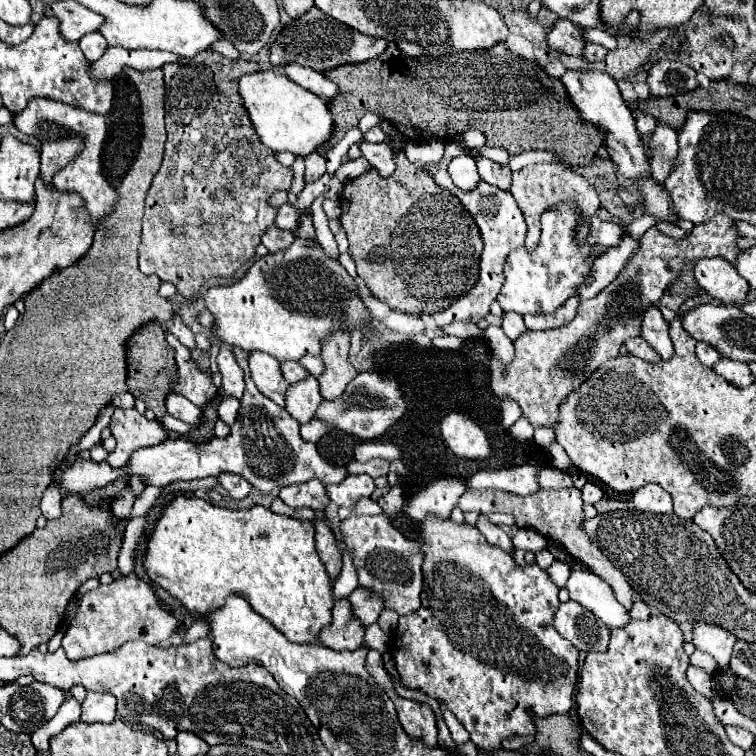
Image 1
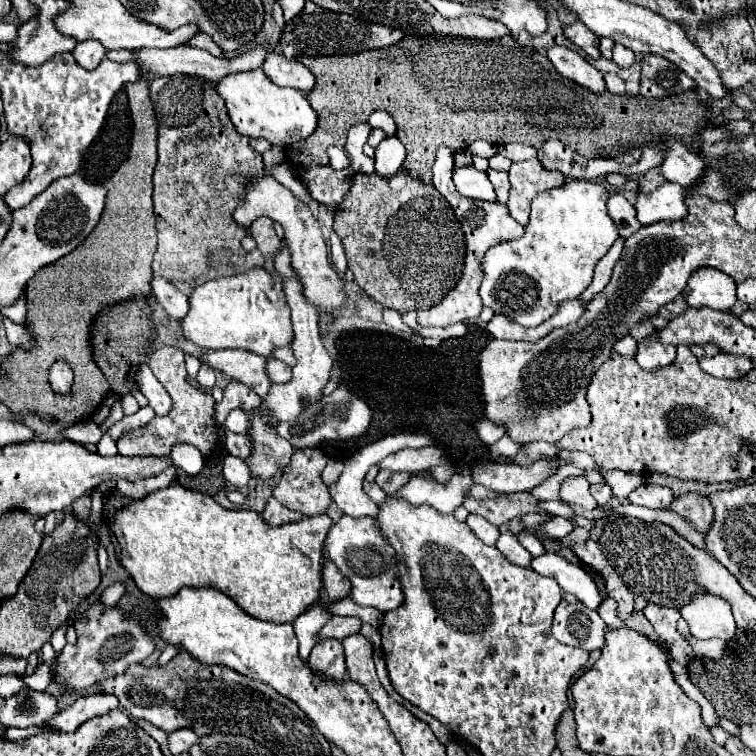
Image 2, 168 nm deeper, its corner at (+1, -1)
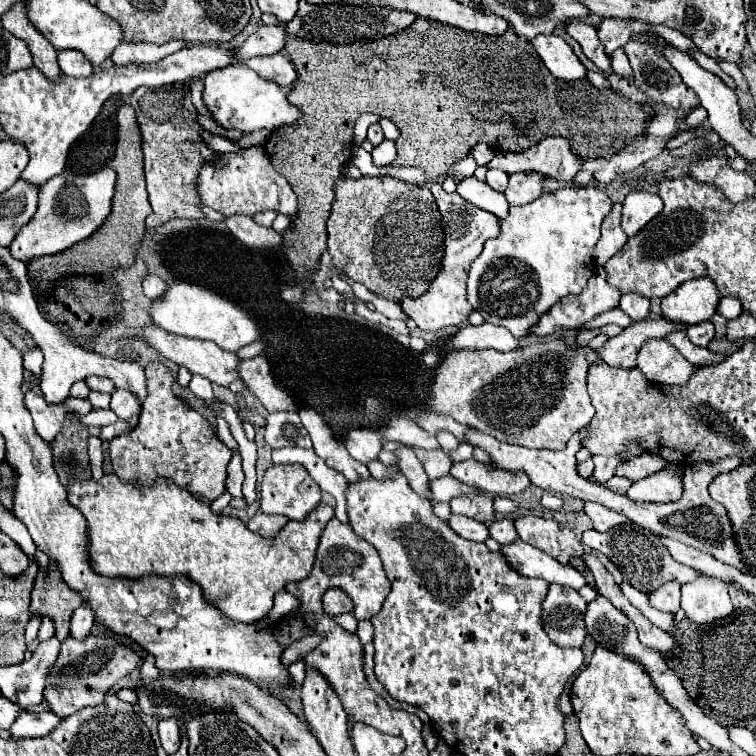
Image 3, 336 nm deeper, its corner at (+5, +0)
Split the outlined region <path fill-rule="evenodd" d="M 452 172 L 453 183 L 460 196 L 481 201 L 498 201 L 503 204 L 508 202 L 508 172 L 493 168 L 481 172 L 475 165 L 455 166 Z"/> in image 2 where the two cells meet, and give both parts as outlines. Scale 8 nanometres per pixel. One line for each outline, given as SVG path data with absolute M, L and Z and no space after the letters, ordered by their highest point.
M475 165L455 166L452 172L453 183L460 196L481 201L497 201L486 172L477 170Z
M488 168L488 170L486 170L486 173L494 188L497 201L506 204L508 202L510 189L508 172Z

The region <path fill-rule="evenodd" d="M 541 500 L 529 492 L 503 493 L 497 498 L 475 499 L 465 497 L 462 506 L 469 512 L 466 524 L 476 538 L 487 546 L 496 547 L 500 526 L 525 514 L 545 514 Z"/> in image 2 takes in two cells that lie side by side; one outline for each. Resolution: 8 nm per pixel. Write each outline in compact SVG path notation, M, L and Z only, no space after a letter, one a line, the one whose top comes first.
M529 492L503 493L497 498L475 499L465 497L462 506L466 510L478 516L483 516L492 525L500 527L508 524L513 518L525 514L545 514L541 508L541 500Z
M471 513L467 516L466 524L473 530L473 533L476 538L479 538L479 541L484 542L487 546L496 547L501 535L499 527L492 525L491 522L485 520L483 516Z

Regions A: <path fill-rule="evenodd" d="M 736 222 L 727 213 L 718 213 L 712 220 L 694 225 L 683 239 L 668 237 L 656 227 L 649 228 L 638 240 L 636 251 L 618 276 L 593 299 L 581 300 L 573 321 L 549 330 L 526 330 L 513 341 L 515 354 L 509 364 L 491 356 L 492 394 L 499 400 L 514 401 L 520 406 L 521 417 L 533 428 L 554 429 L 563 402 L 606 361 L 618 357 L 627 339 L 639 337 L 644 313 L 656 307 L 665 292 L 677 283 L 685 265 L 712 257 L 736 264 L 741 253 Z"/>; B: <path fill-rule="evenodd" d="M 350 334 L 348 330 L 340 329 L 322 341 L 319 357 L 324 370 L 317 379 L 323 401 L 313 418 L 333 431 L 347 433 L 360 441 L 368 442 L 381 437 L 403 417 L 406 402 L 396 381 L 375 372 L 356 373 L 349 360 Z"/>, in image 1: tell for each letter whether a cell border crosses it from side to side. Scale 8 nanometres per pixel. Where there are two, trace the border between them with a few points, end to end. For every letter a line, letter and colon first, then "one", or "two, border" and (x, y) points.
A: one
B: two, border (357, 373), (347, 383), (339, 396), (323, 400)

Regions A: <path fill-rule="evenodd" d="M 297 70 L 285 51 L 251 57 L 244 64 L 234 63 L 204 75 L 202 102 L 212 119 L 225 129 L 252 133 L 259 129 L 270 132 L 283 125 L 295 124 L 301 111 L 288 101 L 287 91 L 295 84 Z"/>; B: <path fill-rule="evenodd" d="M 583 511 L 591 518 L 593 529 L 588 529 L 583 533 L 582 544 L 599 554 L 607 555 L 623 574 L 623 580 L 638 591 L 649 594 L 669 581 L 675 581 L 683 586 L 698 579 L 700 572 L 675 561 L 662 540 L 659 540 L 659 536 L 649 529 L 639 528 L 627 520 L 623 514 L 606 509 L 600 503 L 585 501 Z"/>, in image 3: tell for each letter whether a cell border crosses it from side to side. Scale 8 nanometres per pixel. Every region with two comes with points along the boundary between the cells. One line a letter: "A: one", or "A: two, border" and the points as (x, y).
A: two, border (243, 64), (262, 78), (279, 84), (287, 90)
B: two, border (629, 522), (614, 526), (605, 532), (593, 529)

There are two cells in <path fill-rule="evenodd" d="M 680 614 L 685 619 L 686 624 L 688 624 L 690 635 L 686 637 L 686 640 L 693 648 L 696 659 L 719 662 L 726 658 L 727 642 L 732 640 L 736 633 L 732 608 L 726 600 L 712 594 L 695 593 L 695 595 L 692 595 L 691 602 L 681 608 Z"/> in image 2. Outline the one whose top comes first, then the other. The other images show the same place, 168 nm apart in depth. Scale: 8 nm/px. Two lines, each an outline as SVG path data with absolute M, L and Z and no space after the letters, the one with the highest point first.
M695 593L695 595L692 595L691 602L681 608L680 614L688 624L690 635L698 640L721 639L728 642L735 637L736 624L732 616L731 605L721 597Z
M693 635L686 637L687 643L695 652L696 659L707 659L719 662L726 658L727 642L721 639L698 640Z

